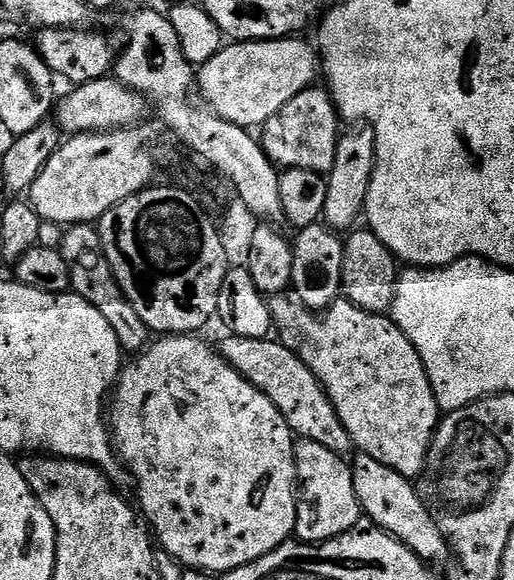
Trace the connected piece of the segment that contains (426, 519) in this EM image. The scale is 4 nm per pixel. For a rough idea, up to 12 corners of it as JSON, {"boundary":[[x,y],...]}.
{"boundary":[[358,452],[362,514],[426,563],[450,556],[410,478]]}

